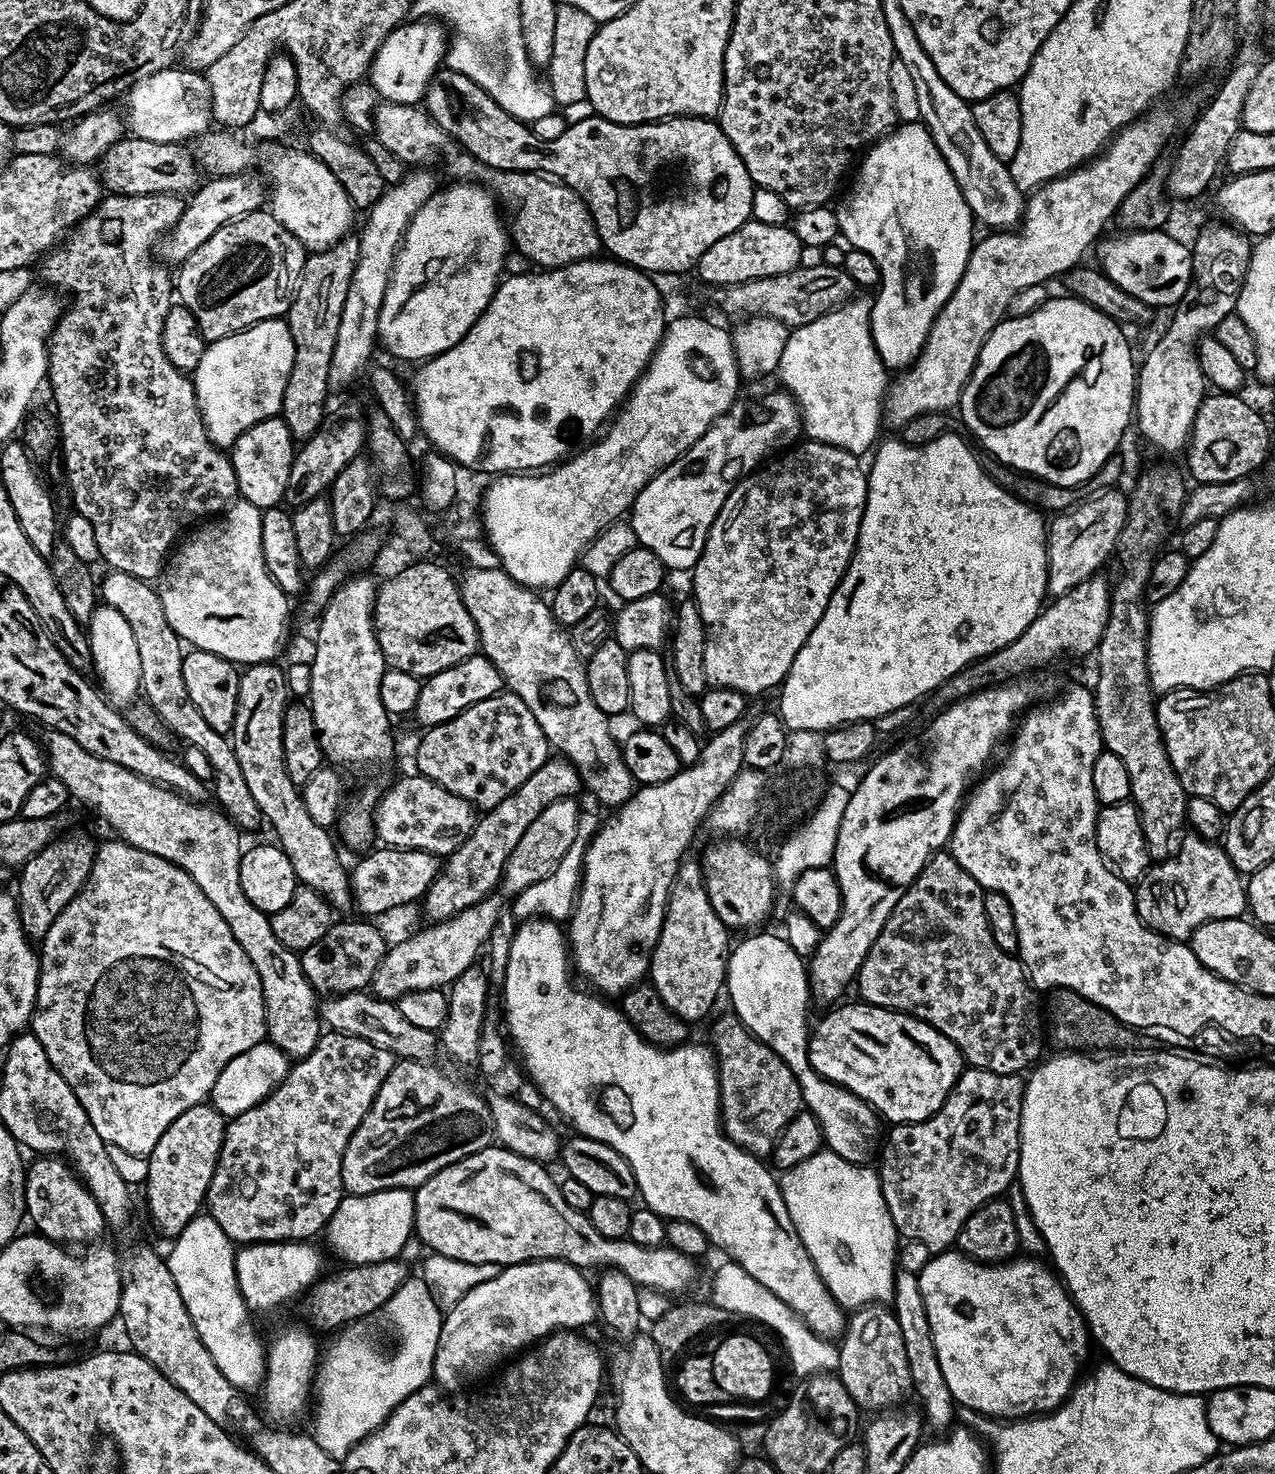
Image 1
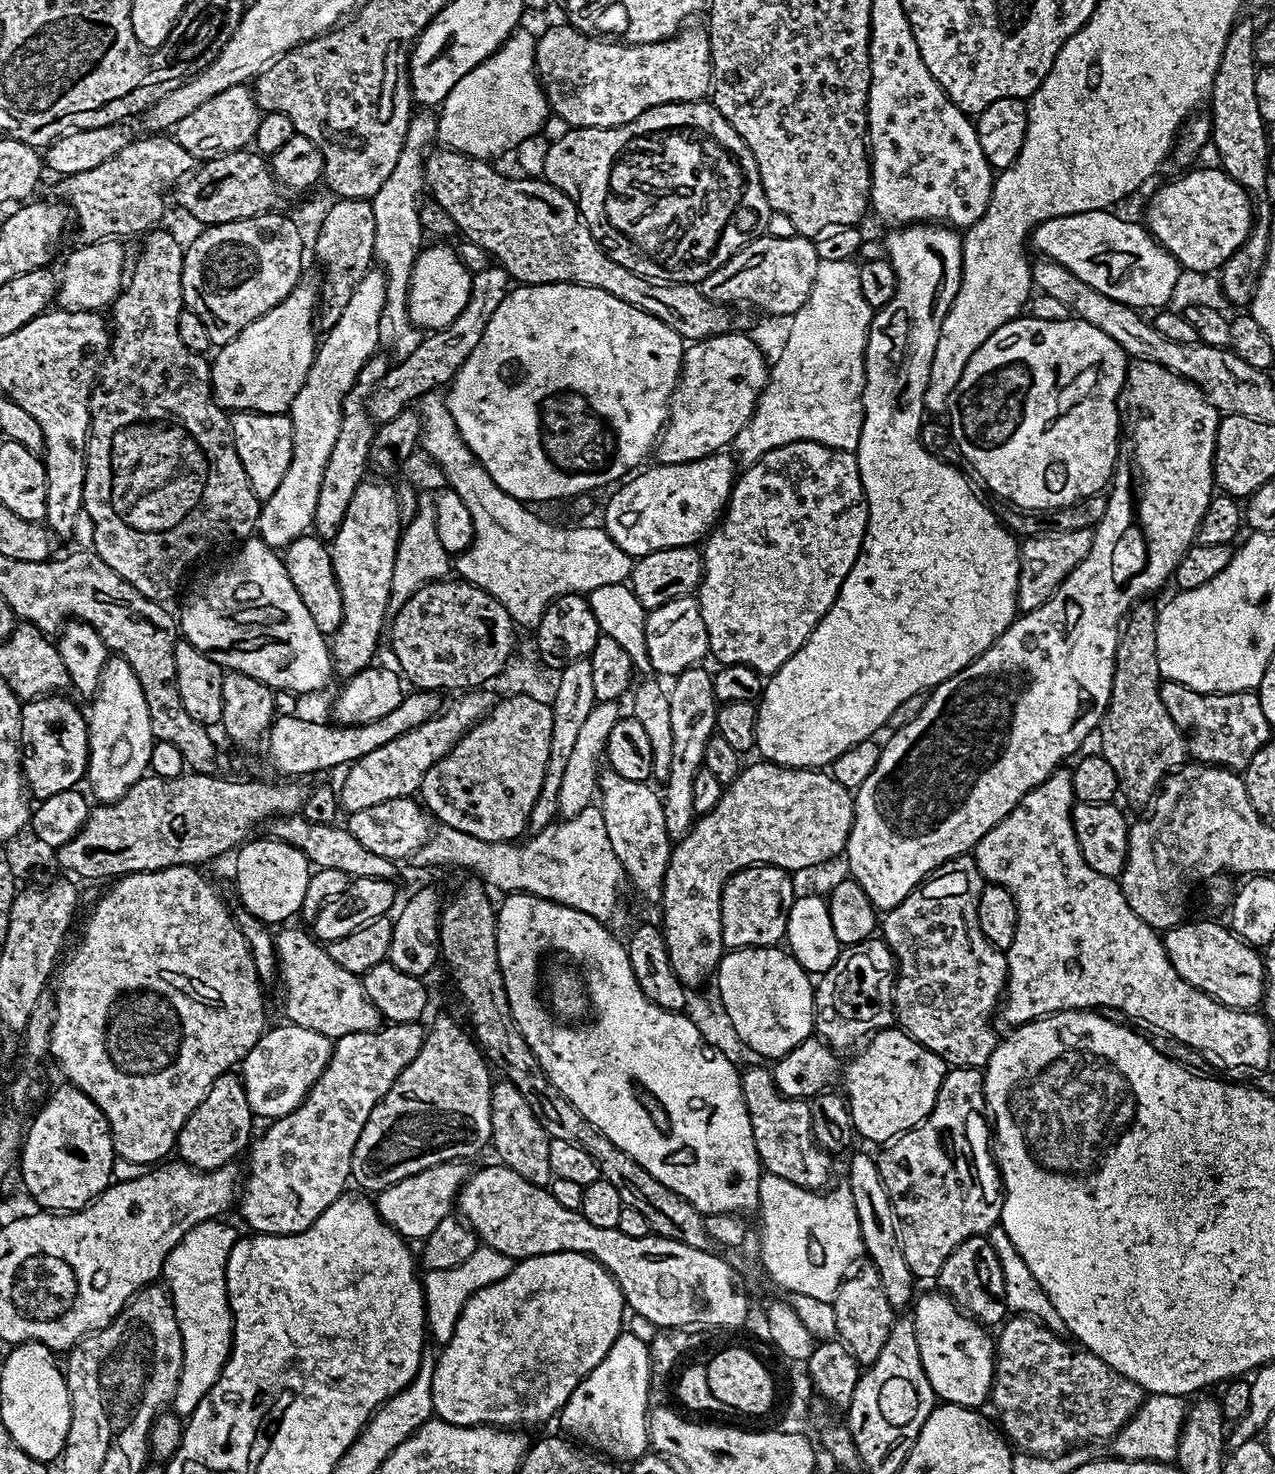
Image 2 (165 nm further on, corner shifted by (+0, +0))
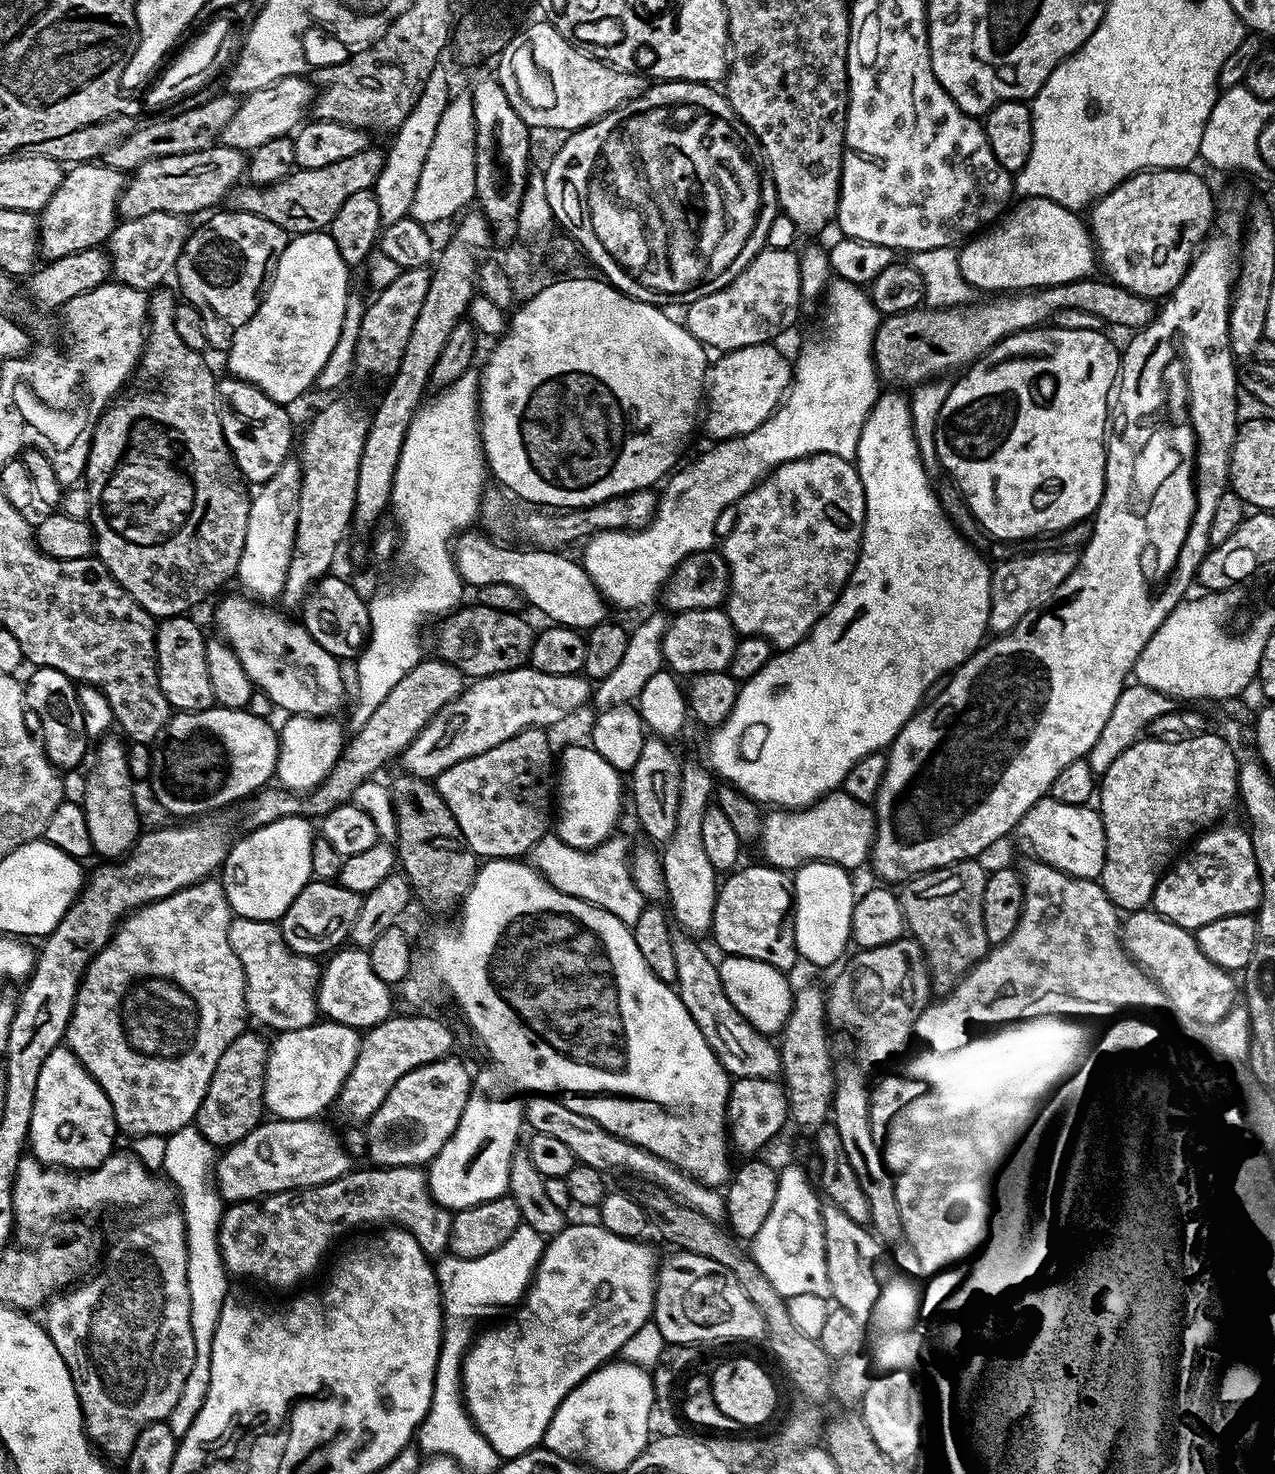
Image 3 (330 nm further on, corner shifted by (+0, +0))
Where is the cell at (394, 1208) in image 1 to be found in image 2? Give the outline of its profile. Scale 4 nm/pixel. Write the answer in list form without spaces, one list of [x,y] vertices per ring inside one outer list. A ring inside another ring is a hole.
[[[460,1162],[439,1164],[438,1166],[430,1166],[410,1178],[402,1178],[402,1182],[394,1182],[375,1197],[374,1203],[376,1209],[380,1211],[380,1217],[401,1236],[411,1238],[413,1241],[416,1239],[416,1242],[423,1241],[425,1236],[432,1233],[434,1226],[438,1226],[438,1222],[442,1222],[442,1218],[446,1218],[453,1211],[454,1201],[457,1199],[466,1179],[464,1167],[465,1165]]]

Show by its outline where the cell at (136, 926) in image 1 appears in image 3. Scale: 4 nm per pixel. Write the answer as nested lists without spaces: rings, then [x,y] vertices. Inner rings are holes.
[[[216,878],[200,880],[189,888],[178,890],[131,913],[116,929],[107,946],[93,958],[84,971],[84,979],[80,981],[80,989],[76,995],[76,1005],[68,1023],[66,1047],[76,1055],[78,1062],[82,1062],[82,1066],[86,1066],[86,1070],[98,1082],[98,1086],[102,1086],[106,1098],[110,1098],[117,1129],[123,1135],[125,1132],[128,1138],[150,1135],[168,1138],[172,1133],[189,1127],[195,1121],[196,1112],[200,1109],[202,1098],[210,1086],[210,1078],[218,1066],[218,1058],[222,1058],[226,1046],[230,1046],[234,1038],[246,1031],[247,1024],[244,1023],[249,1023],[250,1017],[246,1006],[244,971],[238,954],[234,954],[234,946],[230,946],[230,926],[233,919],[234,913],[228,906],[223,883]]]

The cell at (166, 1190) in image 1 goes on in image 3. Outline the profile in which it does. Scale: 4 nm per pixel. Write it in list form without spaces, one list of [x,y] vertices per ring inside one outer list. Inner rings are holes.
[[[246,1030],[218,1058],[218,1066],[210,1078],[210,1086],[196,1112],[194,1127],[217,1149],[227,1150],[236,1144],[250,1130],[257,1128],[265,1115],[264,1075],[268,1065],[270,1044],[258,1033]]]

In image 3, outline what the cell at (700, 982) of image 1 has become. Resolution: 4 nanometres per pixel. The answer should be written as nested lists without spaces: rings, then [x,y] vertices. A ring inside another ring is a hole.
[[[842,790],[829,792],[821,800],[809,804],[807,808],[795,810],[772,810],[764,816],[764,831],[760,834],[758,847],[764,851],[763,863],[785,870],[795,870],[801,864],[823,862],[838,864],[841,868],[855,870],[869,863],[872,854],[872,843],[876,837],[876,814],[869,805],[858,802],[858,798],[850,798]]]

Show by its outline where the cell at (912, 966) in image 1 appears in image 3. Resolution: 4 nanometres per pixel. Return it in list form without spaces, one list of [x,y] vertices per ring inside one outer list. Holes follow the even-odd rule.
[[[976,858],[958,860],[945,868],[922,872],[898,892],[907,931],[924,951],[931,987],[940,994],[951,991],[990,947],[982,926],[982,894],[988,878],[980,862]]]

